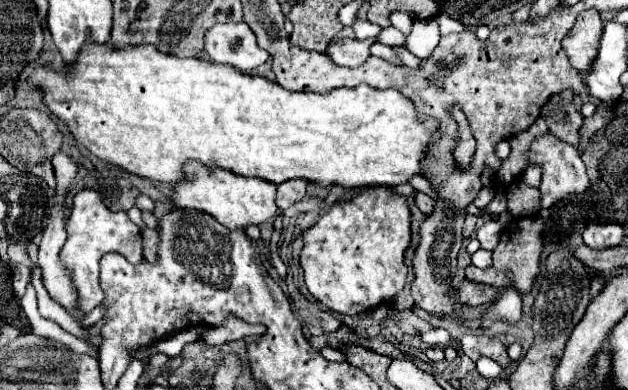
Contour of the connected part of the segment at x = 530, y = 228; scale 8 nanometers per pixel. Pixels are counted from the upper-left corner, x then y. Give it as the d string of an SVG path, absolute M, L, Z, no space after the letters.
M518 218L512 224L508 224L502 232L502 240L494 250L494 264L486 270L480 270L476 266L466 268L466 280L478 282L478 284L490 284L494 288L504 286L516 286L520 294L528 294L532 290L532 284L536 276L540 274L540 252L542 252L542 218Z

